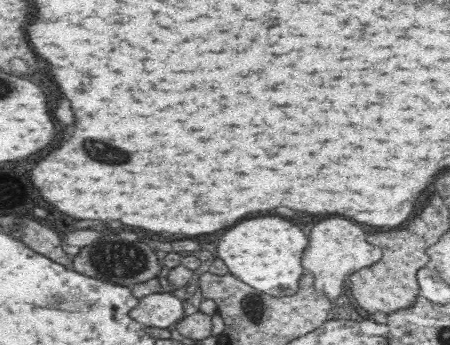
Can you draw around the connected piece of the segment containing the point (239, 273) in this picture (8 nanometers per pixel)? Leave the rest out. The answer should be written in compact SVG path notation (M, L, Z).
M257 217L241 221L223 233L217 252L231 274L253 289L282 298L298 292L299 277L303 275L301 255L307 243L307 235L297 225L291 225L281 217Z

